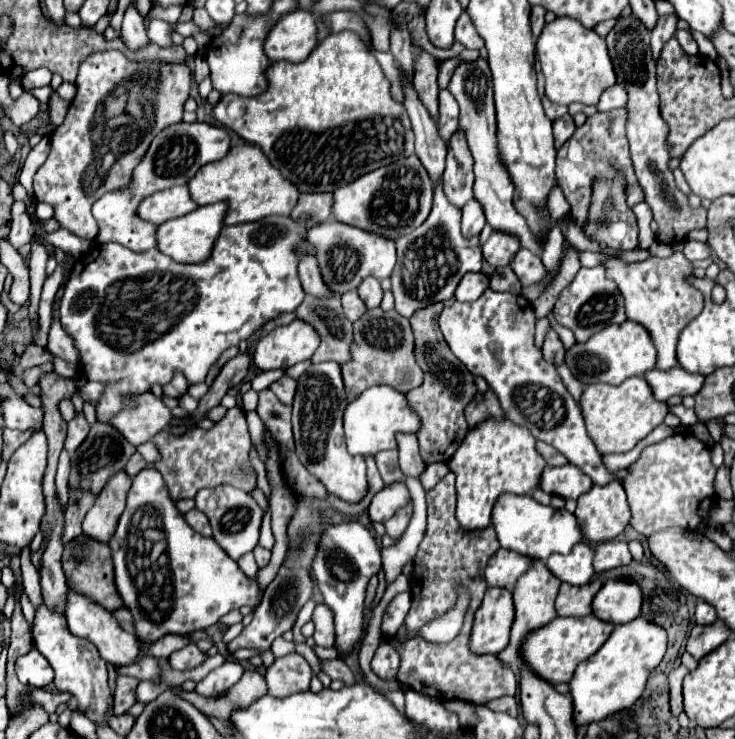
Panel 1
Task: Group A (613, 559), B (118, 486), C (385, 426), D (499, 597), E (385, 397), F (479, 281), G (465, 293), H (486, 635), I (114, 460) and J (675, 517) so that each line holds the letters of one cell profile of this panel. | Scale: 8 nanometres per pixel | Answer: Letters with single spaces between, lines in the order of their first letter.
A
B
C E
D H
F G
I
J

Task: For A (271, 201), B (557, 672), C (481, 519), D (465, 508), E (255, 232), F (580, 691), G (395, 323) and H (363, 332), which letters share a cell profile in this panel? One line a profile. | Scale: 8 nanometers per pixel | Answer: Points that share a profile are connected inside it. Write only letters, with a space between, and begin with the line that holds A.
A
B
C D
E
F
G H

